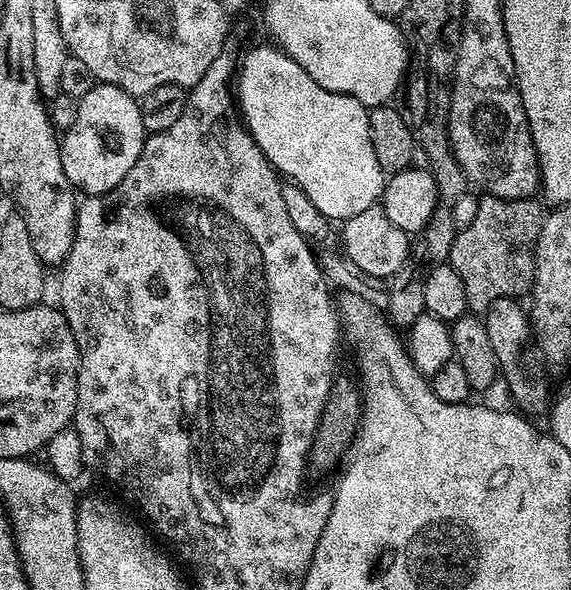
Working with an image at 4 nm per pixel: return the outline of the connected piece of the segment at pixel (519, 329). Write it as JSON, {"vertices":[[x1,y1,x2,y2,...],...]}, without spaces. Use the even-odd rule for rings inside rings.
{"vertices":[[501,298,500,300,496,300,496,304,492,304,486,309,484,321,492,343,492,352,496,352,496,360,499,367,504,371,504,378,510,381,510,394,514,397,515,402,513,405,519,411,525,412,530,416,535,416,534,414,540,413,542,409,544,409,543,411,547,409,551,398,549,392,546,391,545,380,542,378,530,378,525,364,522,363,526,358,526,345,532,342,531,322,528,317,528,310,525,305,521,306,522,304,516,298]]}

